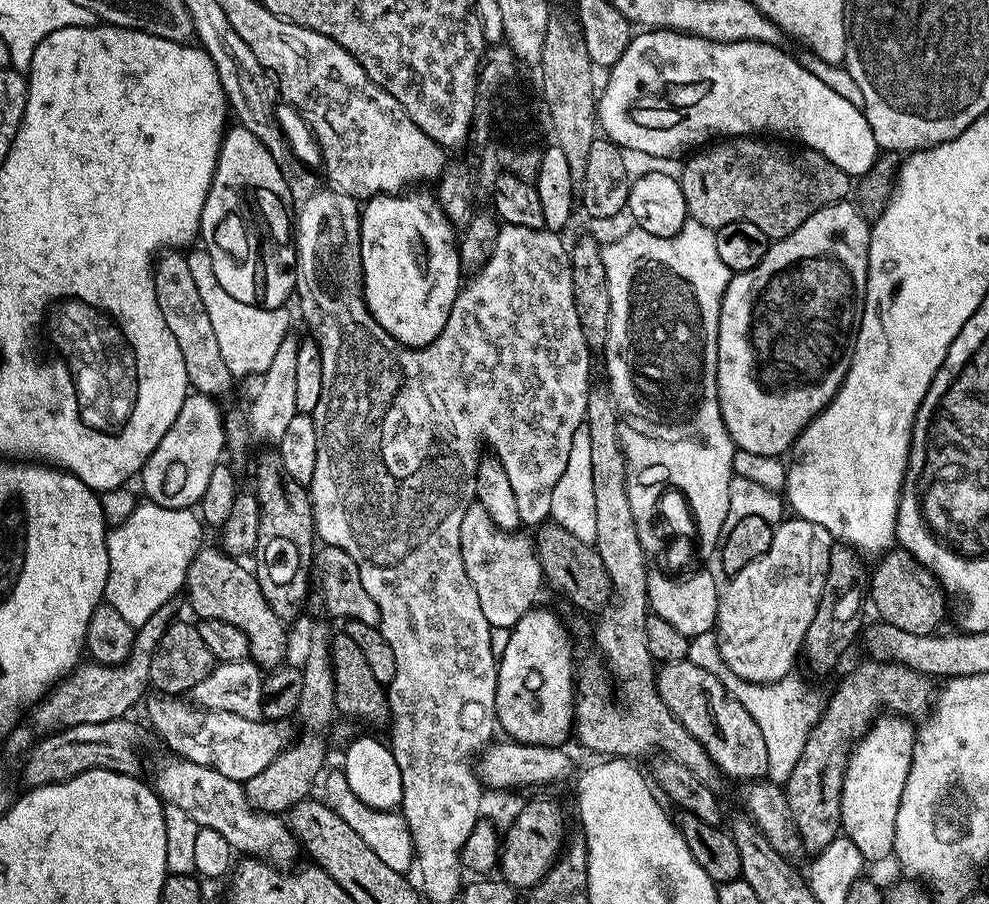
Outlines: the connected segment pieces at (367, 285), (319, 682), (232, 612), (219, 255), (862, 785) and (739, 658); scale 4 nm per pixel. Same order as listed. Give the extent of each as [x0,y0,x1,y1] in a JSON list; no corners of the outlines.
[[360,190,462,348],[243,624,336,814],[184,546,288,670],[199,127,296,308],[840,714,917,862],[714,518,834,684]]

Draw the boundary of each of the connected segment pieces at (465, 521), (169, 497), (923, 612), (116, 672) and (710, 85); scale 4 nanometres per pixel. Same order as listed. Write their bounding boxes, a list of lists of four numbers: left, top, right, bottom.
[[460,502,545,628],[138,394,226,508],[870,546,946,635],[32,603,177,732],[596,30,882,178]]

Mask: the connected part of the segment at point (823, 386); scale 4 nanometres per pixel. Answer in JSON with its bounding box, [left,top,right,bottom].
[718,203,870,457]

